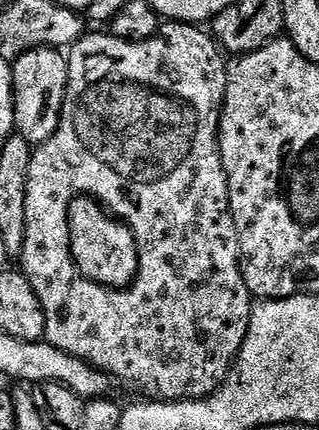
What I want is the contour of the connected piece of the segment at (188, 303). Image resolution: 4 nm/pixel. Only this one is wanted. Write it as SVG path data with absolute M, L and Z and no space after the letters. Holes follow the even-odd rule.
M169 22L160 33L143 42L120 40L104 31L94 36L82 35L76 44L68 49L69 81L65 91L65 105L61 111L61 121L57 133L47 142L33 149L31 166L27 170L27 247L19 264L20 271L31 282L45 315L47 343L67 354L88 360L90 364L106 371L114 378L138 380L157 392L169 392L168 399L199 400L208 398L220 388L229 375L233 361L241 352L245 335L249 332L249 320L253 317L254 297L241 270L241 239L237 233L237 223L229 205L229 179L221 161L221 111L225 106L225 95L229 82L229 64L216 39L204 27L195 24ZM81 196L114 200L121 204L129 200L127 224L137 237L140 264L136 280L125 288L108 288L88 280L76 266L69 241L69 207L74 199Z

